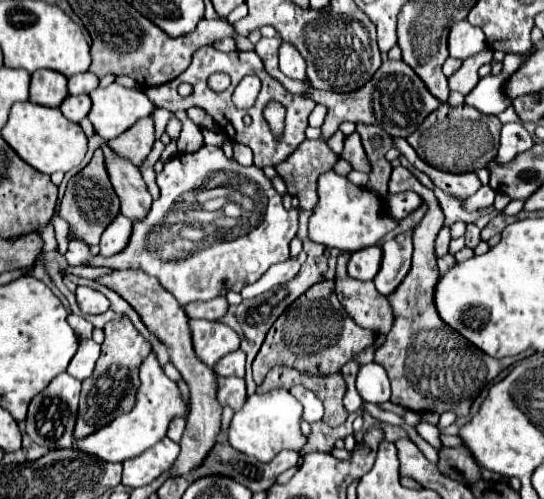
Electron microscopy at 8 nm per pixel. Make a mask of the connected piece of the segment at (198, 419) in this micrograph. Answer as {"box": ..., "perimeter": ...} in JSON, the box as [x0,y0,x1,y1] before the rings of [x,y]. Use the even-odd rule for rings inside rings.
{"box":[98,269,222,477],"perimeter":[[[140,269],[138,271],[114,271],[110,275],[100,277],[98,281],[102,285],[110,287],[112,291],[116,291],[120,297],[124,297],[138,311],[138,315],[142,317],[142,321],[146,323],[150,333],[154,333],[156,337],[160,337],[166,343],[170,361],[182,373],[184,381],[190,387],[192,405],[190,405],[190,413],[186,419],[186,431],[180,439],[178,461],[174,461],[174,465],[170,469],[170,477],[190,477],[190,473],[194,473],[194,469],[198,469],[198,465],[202,465],[206,455],[210,455],[210,449],[216,445],[216,437],[220,433],[222,407],[216,401],[214,373],[204,363],[200,363],[194,355],[188,317],[186,317],[184,309],[178,305],[178,301],[174,301],[174,295],[166,293],[166,289],[162,289],[162,285],[158,285],[156,277],[140,273]]]}

